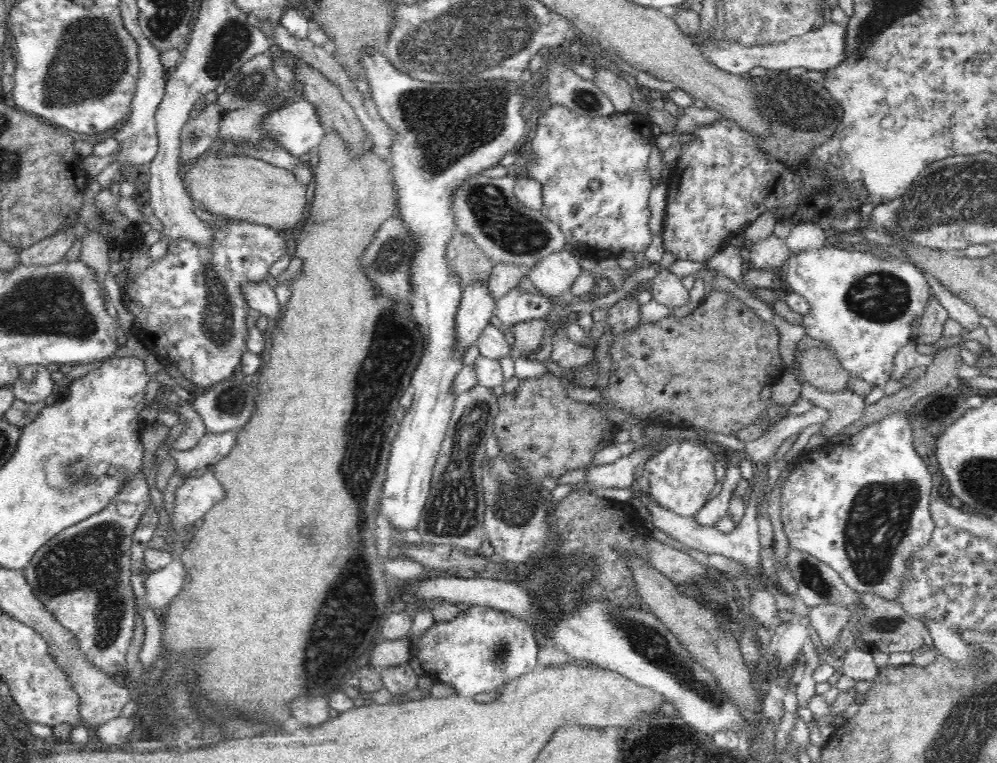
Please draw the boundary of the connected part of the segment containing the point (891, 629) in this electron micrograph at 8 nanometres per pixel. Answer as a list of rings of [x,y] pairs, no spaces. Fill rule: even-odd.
[[[861,593],[861,602],[866,607],[862,618],[851,618],[841,632],[839,642],[835,644],[835,654],[844,654],[845,648],[855,646],[862,651],[878,652],[913,652],[915,649],[931,647],[932,637],[926,625],[920,620],[914,620],[902,609],[898,600],[888,600],[877,594]]]

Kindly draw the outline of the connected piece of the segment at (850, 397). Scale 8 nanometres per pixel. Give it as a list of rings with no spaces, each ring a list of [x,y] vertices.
[[[804,381],[802,398],[810,400],[817,408],[828,411],[828,419],[819,430],[825,437],[826,444],[831,444],[831,438],[842,434],[844,429],[862,419],[866,409],[870,408],[863,395],[851,392],[849,389],[829,394],[821,392]]]

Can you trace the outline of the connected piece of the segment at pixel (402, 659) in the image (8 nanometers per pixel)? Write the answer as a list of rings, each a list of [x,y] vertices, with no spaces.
[[[408,638],[398,640],[384,639],[381,642],[376,642],[376,646],[372,649],[372,654],[369,657],[368,665],[377,668],[393,667],[410,662],[411,657],[412,649],[410,649]]]

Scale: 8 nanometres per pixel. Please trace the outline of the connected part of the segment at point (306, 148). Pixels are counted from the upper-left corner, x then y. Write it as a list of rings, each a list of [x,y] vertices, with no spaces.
[[[304,99],[271,111],[262,120],[259,129],[264,139],[272,139],[274,146],[284,149],[294,157],[302,156],[302,154],[306,154],[312,149],[317,149],[326,132],[318,121],[314,105]]]

